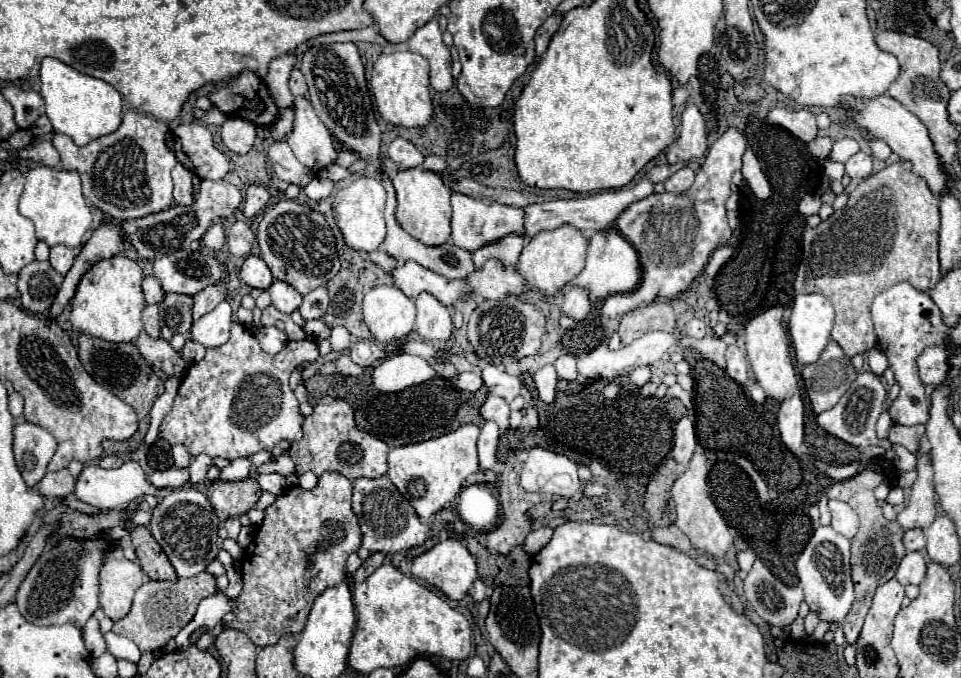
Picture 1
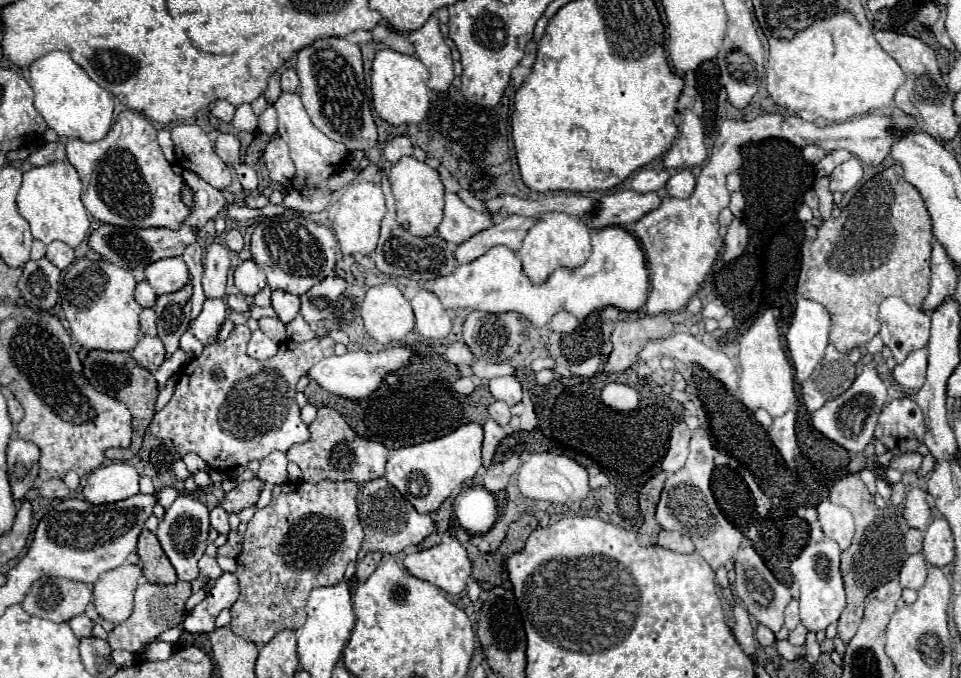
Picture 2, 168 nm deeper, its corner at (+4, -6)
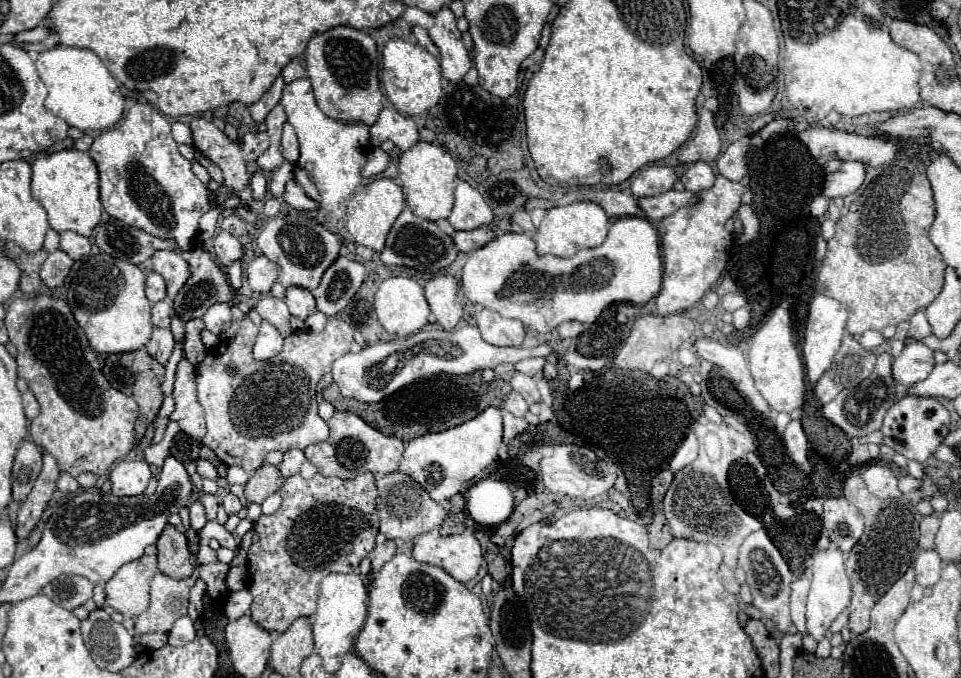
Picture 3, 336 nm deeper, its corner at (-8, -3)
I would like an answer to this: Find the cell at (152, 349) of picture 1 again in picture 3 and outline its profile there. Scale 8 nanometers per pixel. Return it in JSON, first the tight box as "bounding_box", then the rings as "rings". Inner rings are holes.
{"bounding_box":[146,328,174,364],"rings":[[[154,328],[152,338],[146,344],[146,350],[160,364],[166,364],[166,360],[170,358],[170,354],[174,350],[174,336],[172,336],[172,332],[166,330],[166,328]]]}

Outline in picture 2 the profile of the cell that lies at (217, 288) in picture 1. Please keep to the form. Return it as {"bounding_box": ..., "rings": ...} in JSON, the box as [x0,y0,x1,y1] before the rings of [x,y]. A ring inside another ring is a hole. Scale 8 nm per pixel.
{"bounding_box":[202,243,230,299],"rings":[[[210,243],[204,259],[202,287],[204,295],[222,299],[226,295],[226,275],[230,269],[230,251],[218,243]]]}

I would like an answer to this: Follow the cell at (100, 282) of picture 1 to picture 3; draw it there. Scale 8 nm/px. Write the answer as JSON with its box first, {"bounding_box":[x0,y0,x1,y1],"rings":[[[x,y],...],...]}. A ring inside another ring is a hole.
{"bounding_box":[68,252,152,354],"rings":[[[104,252],[84,260],[74,272],[68,288],[68,304],[94,352],[118,354],[146,346],[148,338],[152,336],[152,304],[144,294],[144,284],[146,276],[138,266],[112,258]]]}

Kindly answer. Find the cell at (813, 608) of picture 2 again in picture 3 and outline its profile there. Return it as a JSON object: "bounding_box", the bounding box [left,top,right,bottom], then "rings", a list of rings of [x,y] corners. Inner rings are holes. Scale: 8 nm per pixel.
{"bounding_box":[806,548,852,642],"rings":[[[828,548],[828,550],[818,550],[814,552],[814,576],[812,576],[812,588],[808,594],[808,606],[806,606],[806,628],[808,634],[820,642],[826,634],[826,630],[830,628],[832,620],[850,604],[852,598],[852,590],[850,590],[850,580],[846,576],[844,570],[844,556],[838,548]]]}

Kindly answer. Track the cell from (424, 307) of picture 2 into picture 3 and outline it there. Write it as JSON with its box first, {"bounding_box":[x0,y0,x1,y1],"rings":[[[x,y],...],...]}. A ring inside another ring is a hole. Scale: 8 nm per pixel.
{"bounding_box":[424,276,462,330],"rings":[[[434,276],[424,286],[424,296],[436,322],[452,330],[462,318],[462,302],[458,300],[458,280],[454,276]]]}

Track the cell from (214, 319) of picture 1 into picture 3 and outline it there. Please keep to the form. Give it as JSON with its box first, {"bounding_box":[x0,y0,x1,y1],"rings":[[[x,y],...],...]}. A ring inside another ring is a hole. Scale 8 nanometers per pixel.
{"bounding_box":[202,304,230,336],"rings":[[[214,304],[214,306],[210,306],[202,320],[204,320],[206,328],[208,328],[212,334],[218,336],[218,334],[224,332],[224,330],[228,328],[228,324],[230,324],[230,308],[228,308],[228,304]]]}

